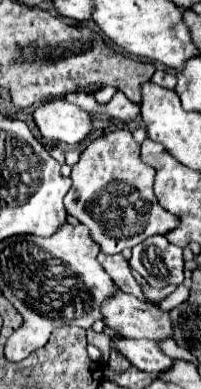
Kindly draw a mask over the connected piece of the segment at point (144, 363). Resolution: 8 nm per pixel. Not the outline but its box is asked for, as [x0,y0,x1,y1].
[112,339,174,373]

